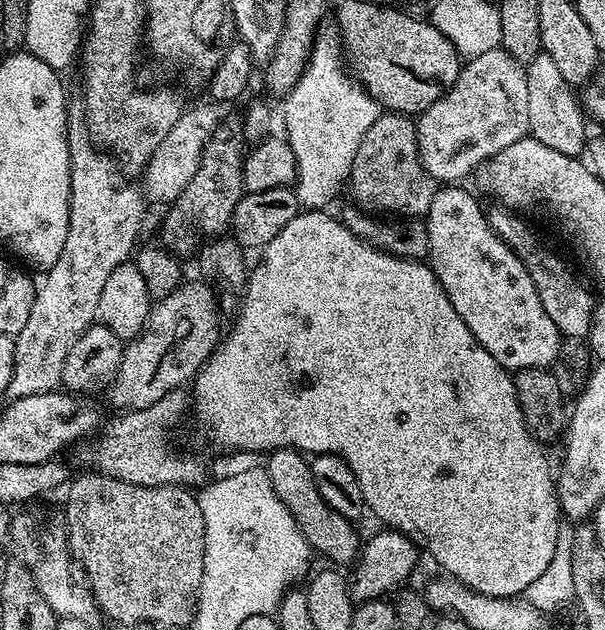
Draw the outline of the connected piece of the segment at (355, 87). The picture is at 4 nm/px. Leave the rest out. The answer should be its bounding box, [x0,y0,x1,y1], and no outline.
[280,26,380,210]

